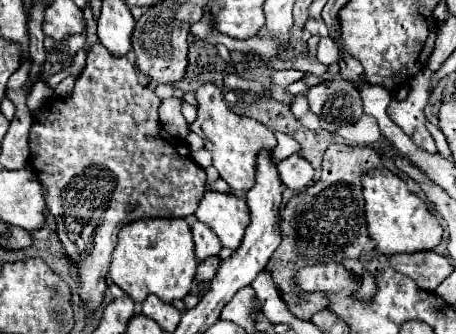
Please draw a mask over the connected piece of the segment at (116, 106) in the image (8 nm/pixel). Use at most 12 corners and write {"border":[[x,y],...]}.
{"border":[[99,42],[33,114],[31,166],[89,312],[117,234],[187,218],[205,170]]}

